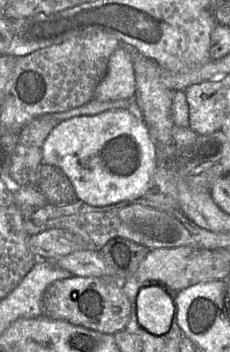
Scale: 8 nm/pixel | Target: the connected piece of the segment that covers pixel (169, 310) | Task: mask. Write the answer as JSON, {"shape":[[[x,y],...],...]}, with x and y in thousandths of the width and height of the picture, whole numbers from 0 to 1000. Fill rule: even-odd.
{"shape":[[[522,798],[530,827],[570,858],[570,901],[548,940],[604,926],[630,940],[700,955],[743,932],[765,895],[765,869],[735,821],[696,807],[600,824],[613,801]],[[596,830],[604,830],[596,841]]]}

